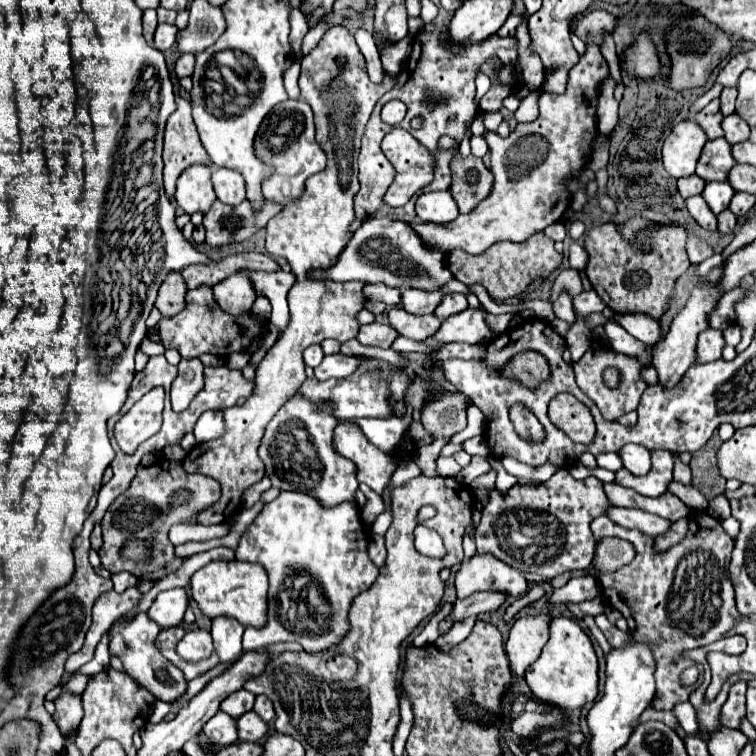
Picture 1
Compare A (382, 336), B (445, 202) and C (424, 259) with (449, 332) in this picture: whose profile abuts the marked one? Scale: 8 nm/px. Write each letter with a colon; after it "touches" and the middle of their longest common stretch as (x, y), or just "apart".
A: apart
B: apart
C: apart

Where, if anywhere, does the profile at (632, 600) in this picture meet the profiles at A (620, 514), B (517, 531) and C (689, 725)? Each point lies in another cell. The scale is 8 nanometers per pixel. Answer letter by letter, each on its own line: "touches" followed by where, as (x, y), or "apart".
A: touches (628, 527)
B: touches (590, 527)
C: touches (674, 713)

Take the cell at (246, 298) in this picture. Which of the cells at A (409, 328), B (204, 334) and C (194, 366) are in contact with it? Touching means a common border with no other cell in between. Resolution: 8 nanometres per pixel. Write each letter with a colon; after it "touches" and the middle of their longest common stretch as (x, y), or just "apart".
A: apart
B: touches (225, 310)
C: apart

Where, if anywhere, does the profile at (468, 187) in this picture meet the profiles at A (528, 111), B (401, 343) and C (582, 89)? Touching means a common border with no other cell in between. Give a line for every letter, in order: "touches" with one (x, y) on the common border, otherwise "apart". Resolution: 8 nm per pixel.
A: apart
B: apart
C: touches (484, 197)

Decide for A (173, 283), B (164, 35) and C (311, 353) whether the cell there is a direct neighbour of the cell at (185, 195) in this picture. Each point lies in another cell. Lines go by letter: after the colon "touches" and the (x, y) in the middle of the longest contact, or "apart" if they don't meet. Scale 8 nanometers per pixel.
A: apart
B: apart
C: apart

